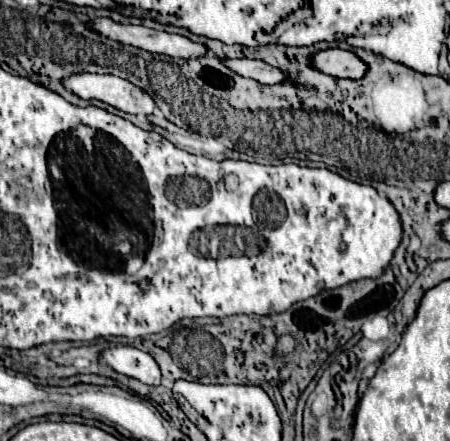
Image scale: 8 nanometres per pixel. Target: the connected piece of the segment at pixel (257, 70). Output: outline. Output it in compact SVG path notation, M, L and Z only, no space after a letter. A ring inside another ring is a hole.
M221 58L221 62L231 68L233 72L237 72L243 78L253 78L261 84L277 84L279 80L283 80L283 72L279 72L279 68L273 68L261 60L249 60L249 58Z

